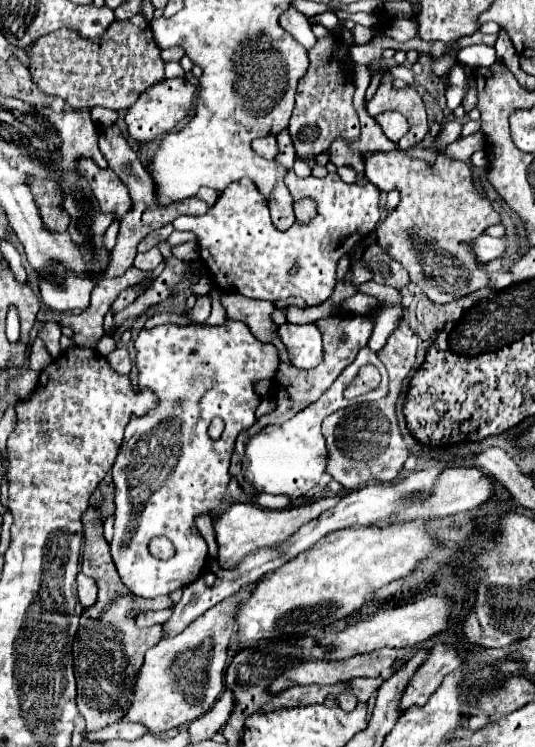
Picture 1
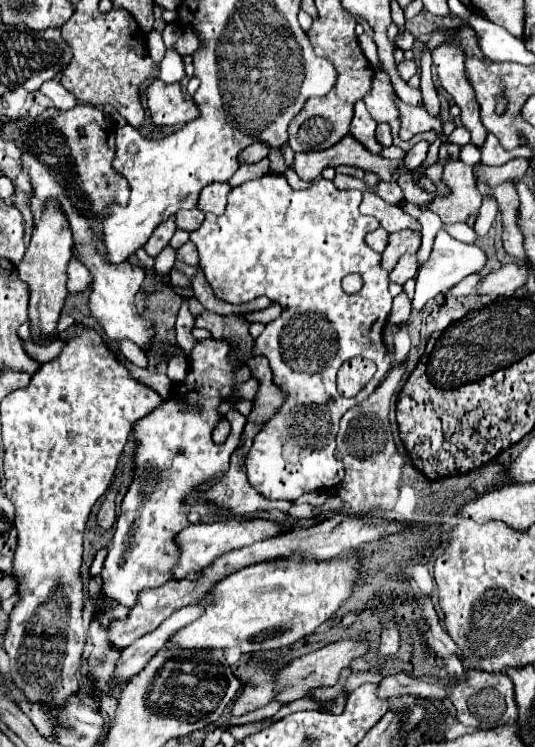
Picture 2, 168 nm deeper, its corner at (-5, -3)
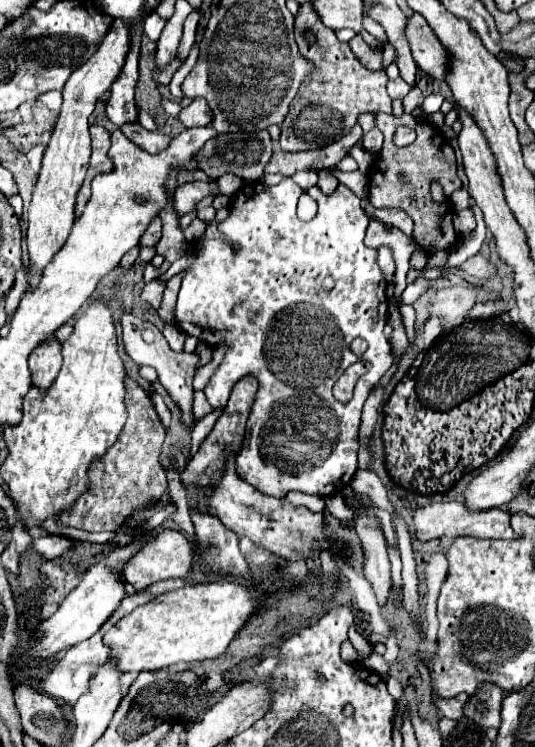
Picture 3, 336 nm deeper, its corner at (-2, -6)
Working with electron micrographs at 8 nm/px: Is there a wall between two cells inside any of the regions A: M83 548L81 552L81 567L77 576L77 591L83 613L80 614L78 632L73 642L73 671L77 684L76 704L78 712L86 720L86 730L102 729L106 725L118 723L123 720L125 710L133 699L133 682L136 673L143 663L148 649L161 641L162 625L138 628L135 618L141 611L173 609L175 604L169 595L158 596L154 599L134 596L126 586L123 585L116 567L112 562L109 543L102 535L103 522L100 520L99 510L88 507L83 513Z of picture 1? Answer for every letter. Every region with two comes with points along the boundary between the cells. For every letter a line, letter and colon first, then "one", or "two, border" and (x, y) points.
A: two, border (79, 571), (89, 576), (96, 586), (95, 602), (91, 606), (83, 608)

